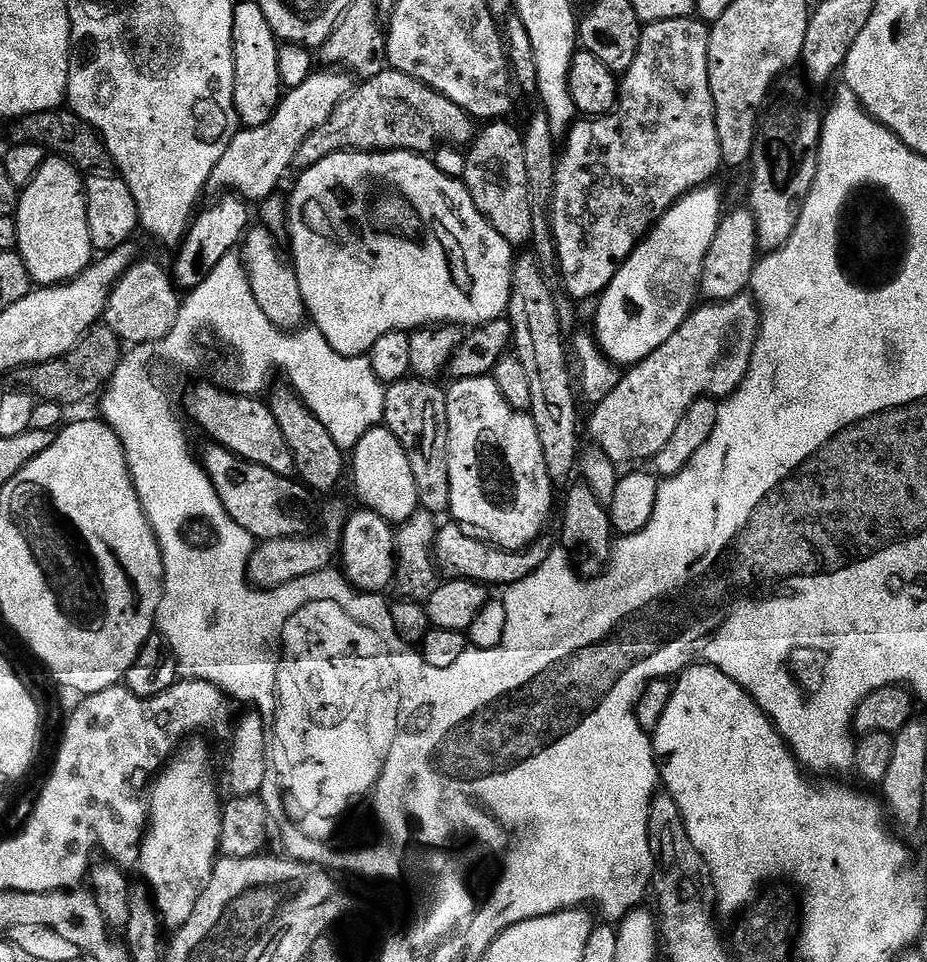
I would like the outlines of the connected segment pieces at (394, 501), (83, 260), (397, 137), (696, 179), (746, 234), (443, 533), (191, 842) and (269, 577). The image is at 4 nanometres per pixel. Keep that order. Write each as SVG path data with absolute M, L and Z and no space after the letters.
M387 426L372 428L362 436L362 442L358 442L356 448L350 452L350 480L356 487L356 496L361 500L363 507L369 512L378 514L387 524L399 526L421 511L420 499L418 498L418 486L414 486L414 473L410 471L410 458L406 450L402 450L402 442L394 438L394 434Z
M53 155L44 159L42 170L34 174L32 181L20 193L20 205L16 207L15 218L18 226L16 246L37 285L67 284L93 263L94 249L90 242L90 226L88 225L86 180L69 160Z
M386 70L353 87L334 114L298 146L292 168L314 166L332 152L419 152L435 153L438 146L468 146L475 140L477 121L450 98L401 72Z
M685 18L683 20L663 20L662 22L654 22L653 24L643 25L640 34L640 45L638 46L638 54L634 58L634 66L630 66L630 70L623 73L620 80L620 99L616 102L616 107L608 113L607 116L597 116L595 118L580 118L573 123L572 127L566 133L566 139L563 141L562 151L559 153L556 162L556 173L554 174L554 194L552 195L552 203L550 205L550 219L552 221L552 241L556 243L556 258L554 261L555 267L560 267L560 280L564 283L564 288L569 297L573 301L581 302L580 300L591 301L593 298L599 297L600 293L606 290L606 286L610 286L610 282L614 278L614 274L618 274L618 270L624 265L624 260L638 245L641 240L648 235L652 230L653 224L658 221L670 211L674 205L680 201L681 198L688 195L689 192L696 191L697 188L703 188L709 183L708 180L716 171L721 171L722 161L720 158L720 147L718 146L718 130L716 129L716 115L714 114L714 102L712 101L712 91L710 90L710 74L708 73L708 33L710 31L709 25L699 18Z
M744 206L734 209L733 212L725 211L714 234L714 242L710 242L710 250L706 250L706 258L702 266L699 291L703 299L708 302L719 302L745 295L749 291L752 272L757 263L758 234L754 214Z
M448 522L448 525L445 528L443 525L437 533L434 559L439 571L453 580L473 580L476 584L485 586L493 586L492 584L507 586L522 582L522 578L530 578L530 574L534 574L534 570L542 566L549 551L549 545L537 542L522 552L507 552L505 548L496 547L487 539L465 530L461 525Z
M192 738L187 741L177 751L176 755L164 765L162 771L157 775L154 783L150 788L150 823L148 831L144 834L144 842L140 846L140 862L138 865L139 871L144 871L144 876L147 887L150 889L150 895L156 905L156 911L163 927L169 930L181 928L184 923L190 918L190 914L194 914L194 906L198 902L198 898L202 894L202 890L208 884L209 878L212 876L212 867L216 865L218 853L220 850L220 831L222 830L222 814L224 809L222 807L222 799L220 800L220 792L216 789L216 780L212 777L212 752L203 744L203 739Z
M336 512L324 524L324 532L281 540L265 540L253 551L248 563L248 583L262 592L275 592L284 584L294 583L310 574L318 574L333 567L332 559L337 559L342 548L342 537L346 523L345 513Z

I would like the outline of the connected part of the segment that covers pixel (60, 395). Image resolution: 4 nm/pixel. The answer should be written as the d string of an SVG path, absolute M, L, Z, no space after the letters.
M101 322L89 330L65 356L48 360L44 364L34 364L26 368L17 368L11 373L15 387L21 392L30 392L40 402L54 402L71 406L88 400L92 395L103 393L112 381L122 359L122 341L114 330Z

